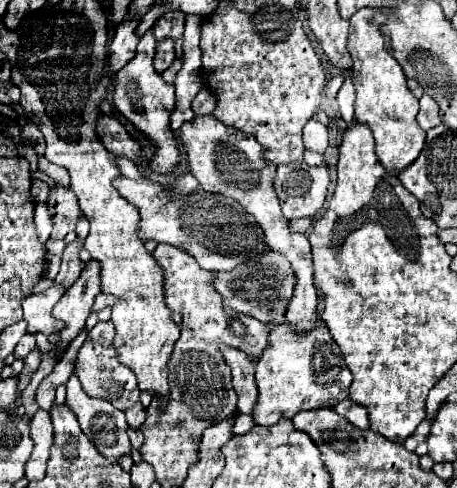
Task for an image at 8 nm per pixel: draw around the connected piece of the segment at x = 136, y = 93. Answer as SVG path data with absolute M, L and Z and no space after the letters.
M150 31L140 39L138 45L138 53L136 57L118 71L116 75L116 83L114 83L114 107L142 133L146 133L154 145L158 147L154 159L150 161L154 171L160 173L168 173L174 169L174 165L178 163L178 143L174 139L174 133L170 129L170 113L174 109L174 85L164 83L160 73L154 69L152 59L154 59L154 35L150 35Z

